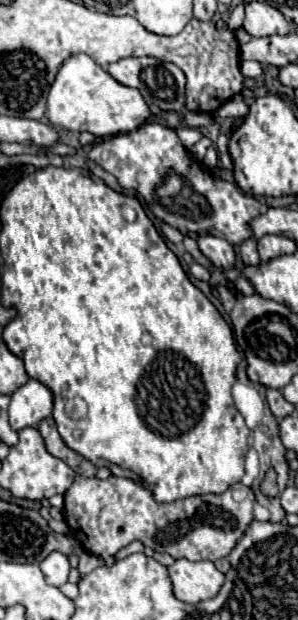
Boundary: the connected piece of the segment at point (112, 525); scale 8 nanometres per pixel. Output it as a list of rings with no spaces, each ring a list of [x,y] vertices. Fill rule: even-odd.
[[[77,476],[65,492],[65,522],[79,544],[101,558],[115,556],[121,548],[139,540],[155,552],[165,552],[173,558],[215,562],[231,554],[255,520],[253,504],[253,492],[247,492],[247,498],[237,502],[233,500],[233,490],[159,504],[147,488],[141,488],[141,484],[135,484],[133,480],[117,476],[107,480]]]

